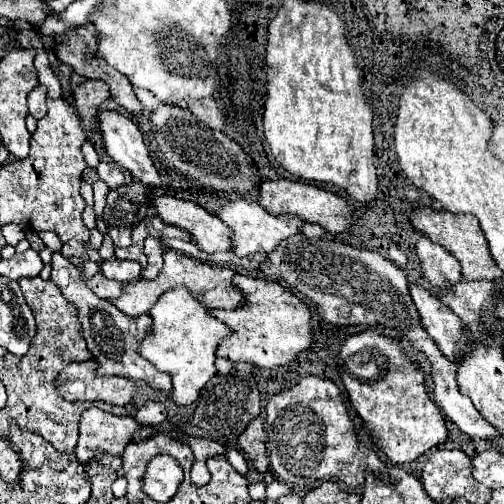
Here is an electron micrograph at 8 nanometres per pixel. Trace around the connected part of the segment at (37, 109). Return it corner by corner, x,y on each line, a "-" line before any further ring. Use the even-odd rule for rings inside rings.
38,84
30,94
28,94
28,112
40,120
46,116
46,86

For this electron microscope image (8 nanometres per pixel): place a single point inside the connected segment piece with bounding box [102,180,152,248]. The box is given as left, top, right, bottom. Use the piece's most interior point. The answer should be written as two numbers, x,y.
124,207

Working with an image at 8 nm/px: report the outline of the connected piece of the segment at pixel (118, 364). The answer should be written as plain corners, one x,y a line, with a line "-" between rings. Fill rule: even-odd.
56,252
52,258
50,280
56,286
60,286
64,298
72,300
72,304
78,308
86,348
92,352
92,358
98,362
96,372
100,376
122,376
122,378
142,380
142,382
148,382
152,388
168,390
168,386
170,386
168,374
160,374
150,362
144,362
136,354
140,342
148,334
148,326
152,326
152,318
148,318
148,314
138,316
138,318
128,318
122,310
112,306
108,300
96,298
96,294
92,294
92,290
88,290
88,286
84,286
84,278
88,278
88,274
96,274
96,272
98,272
98,264
92,260
88,260
84,264
84,272
78,272
76,266
72,266
60,252

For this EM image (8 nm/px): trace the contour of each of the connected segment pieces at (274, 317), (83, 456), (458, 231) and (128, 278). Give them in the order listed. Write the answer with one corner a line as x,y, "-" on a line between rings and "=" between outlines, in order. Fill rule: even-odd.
234,274
232,286
242,292
244,302
234,310
216,308
210,312
216,320
224,322
232,330
232,336
224,338
218,344
216,356
232,362
248,362
260,368
274,368
296,360
298,352
314,344
310,320
312,314
308,306
298,296
284,290
276,280
=
88,408
80,420
80,438
74,450
76,460
88,462
94,454
122,456
140,428
132,416
114,416
100,408
=
414,206
414,212
410,216
412,226
432,242
444,246
462,266
462,274
466,280
498,280
500,268
492,262
492,256
488,254
488,244
484,238
484,232
480,230
480,224
476,218
466,218
466,214
452,214
446,210
434,210
430,206
=
112,258
112,260
106,260
102,262
102,274
110,280
118,280
118,282
132,282
132,280
138,280
140,274
142,274
142,266
134,260
118,260
118,258

